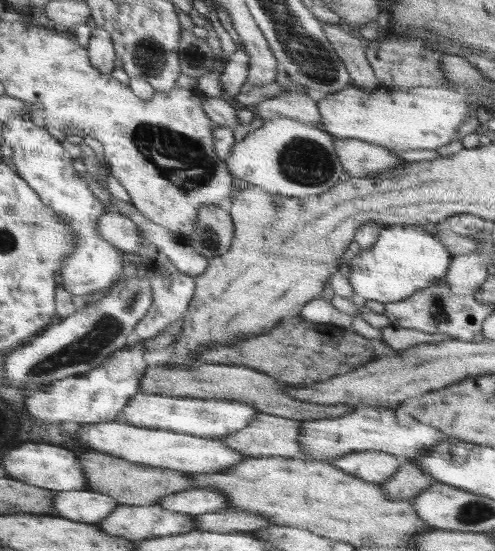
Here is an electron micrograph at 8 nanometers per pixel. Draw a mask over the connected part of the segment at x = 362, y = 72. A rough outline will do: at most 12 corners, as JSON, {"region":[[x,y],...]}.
{"region":[[341,24],[322,30],[351,77],[352,85],[376,91],[379,81],[365,53],[366,43]]}

